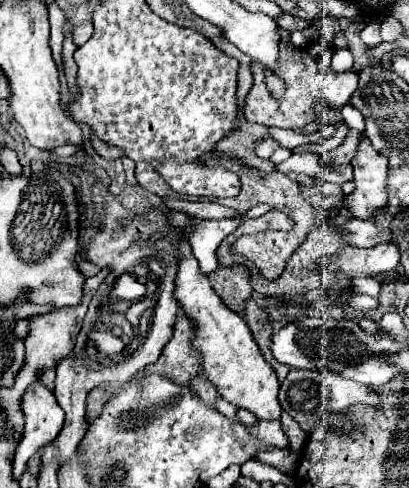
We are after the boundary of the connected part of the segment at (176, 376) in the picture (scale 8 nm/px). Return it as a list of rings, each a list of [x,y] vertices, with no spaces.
[[[177,310],[173,336],[163,346],[159,360],[137,372],[137,376],[159,374],[175,384],[191,384],[191,380],[201,374],[201,368],[203,366],[199,366],[199,354],[191,350],[191,320],[187,320],[183,310]]]

